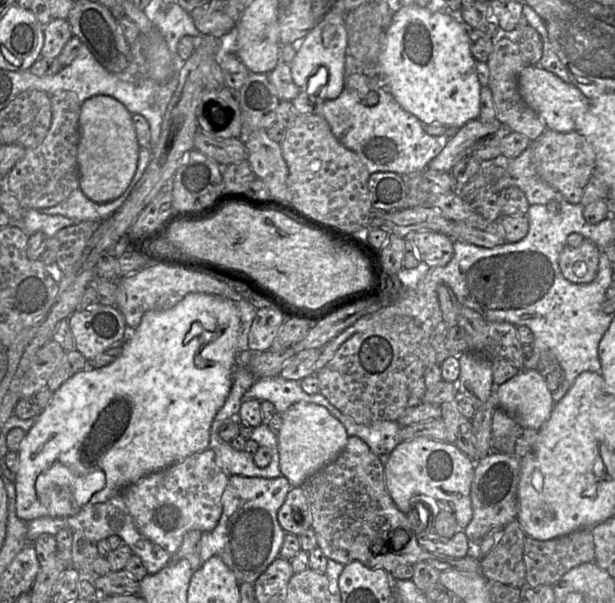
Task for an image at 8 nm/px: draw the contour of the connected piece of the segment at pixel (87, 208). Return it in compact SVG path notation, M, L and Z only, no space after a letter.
M140 147L135 175L125 192L114 201L108 203L93 202L81 191L80 188L77 188L63 202L52 207L38 209L38 211L48 215L62 215L73 219L76 223L82 221L102 222L123 206L141 179L150 158L151 151L145 147Z

